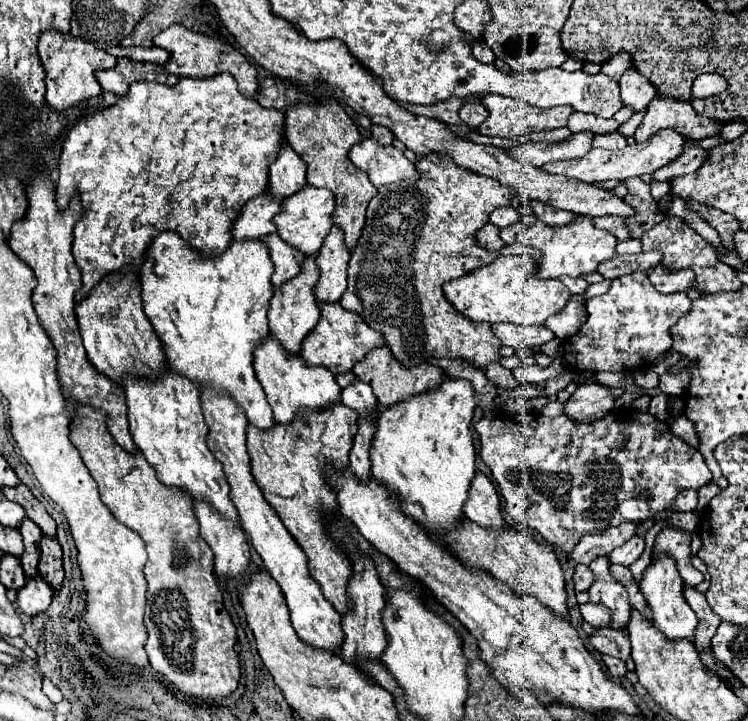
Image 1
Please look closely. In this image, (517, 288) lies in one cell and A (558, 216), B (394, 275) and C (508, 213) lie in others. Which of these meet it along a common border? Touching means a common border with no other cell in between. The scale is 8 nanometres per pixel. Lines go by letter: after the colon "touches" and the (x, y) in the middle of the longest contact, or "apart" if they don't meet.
A: apart
B: touches (452, 303)
C: apart

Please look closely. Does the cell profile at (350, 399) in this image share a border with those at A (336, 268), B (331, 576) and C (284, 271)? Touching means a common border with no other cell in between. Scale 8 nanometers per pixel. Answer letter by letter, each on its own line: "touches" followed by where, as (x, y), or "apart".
A: apart
B: touches (350, 407)
C: apart

